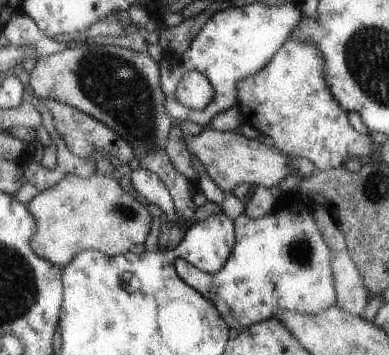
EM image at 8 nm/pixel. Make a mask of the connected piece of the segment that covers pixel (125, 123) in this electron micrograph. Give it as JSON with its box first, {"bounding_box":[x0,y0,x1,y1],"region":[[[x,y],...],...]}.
{"bounding_box":[28,42,174,158],"region":[[[88,42],[38,59],[36,67],[30,73],[28,85],[40,101],[56,101],[106,123],[134,149],[134,156],[138,158],[142,158],[142,155],[150,151],[163,148],[174,126],[173,119],[170,119],[170,115],[166,115],[162,109],[164,93],[160,89],[159,63],[148,53],[136,53],[114,45],[97,45]]]}

